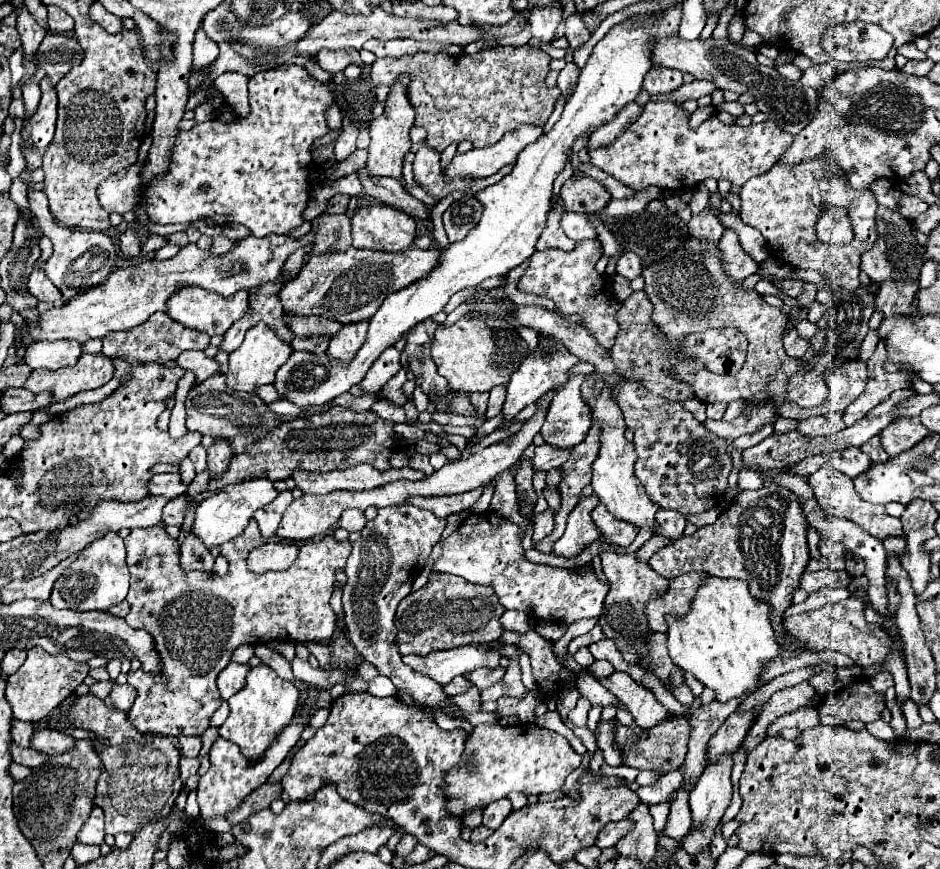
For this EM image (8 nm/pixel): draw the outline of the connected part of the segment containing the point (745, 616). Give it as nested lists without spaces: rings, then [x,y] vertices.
[[[704,576],[684,618],[666,616],[668,650],[672,662],[692,672],[706,688],[716,690],[716,700],[726,702],[738,698],[760,684],[764,662],[778,656],[780,648],[766,612],[766,604],[758,604],[748,592],[744,580],[724,580]]]

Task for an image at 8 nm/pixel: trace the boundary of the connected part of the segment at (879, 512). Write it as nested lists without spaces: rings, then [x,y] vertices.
[[[826,462],[812,476],[808,476],[808,484],[812,486],[814,496],[816,496],[816,500],[820,500],[820,504],[822,504],[822,508],[824,508],[826,514],[848,518],[848,520],[852,520],[854,524],[858,524],[860,528],[864,528],[870,536],[874,536],[878,540],[884,540],[886,536],[892,536],[892,534],[894,536],[902,536],[900,518],[888,516],[886,510],[884,510],[884,506],[874,506],[874,504],[866,504],[864,500],[858,500],[858,496],[854,492],[854,486],[852,486],[852,480],[848,476],[844,476],[842,472],[834,470],[830,466],[830,462]]]

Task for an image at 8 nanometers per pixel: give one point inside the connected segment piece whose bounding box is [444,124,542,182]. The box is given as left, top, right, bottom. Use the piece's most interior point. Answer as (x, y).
(481, 162)

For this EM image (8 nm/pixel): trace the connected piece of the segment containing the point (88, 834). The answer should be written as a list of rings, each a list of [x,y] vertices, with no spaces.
[[[94,808],[88,822],[82,826],[78,834],[80,844],[96,844],[100,846],[104,842],[104,812],[100,808]]]

